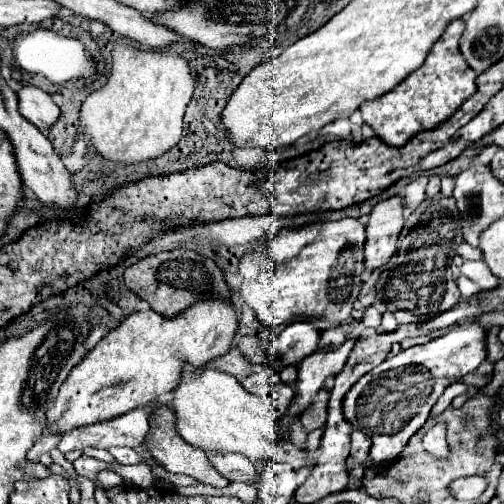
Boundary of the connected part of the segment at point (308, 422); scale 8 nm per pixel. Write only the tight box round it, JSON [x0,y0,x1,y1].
[300,394,326,432]

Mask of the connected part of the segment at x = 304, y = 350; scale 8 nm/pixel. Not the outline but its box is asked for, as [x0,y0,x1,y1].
[268,320,320,366]

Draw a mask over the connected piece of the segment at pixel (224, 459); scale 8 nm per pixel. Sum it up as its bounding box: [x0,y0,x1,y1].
[206,454,258,484]

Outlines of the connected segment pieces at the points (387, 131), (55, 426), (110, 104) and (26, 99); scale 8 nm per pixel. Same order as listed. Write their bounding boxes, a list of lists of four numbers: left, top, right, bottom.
[[360,18,476,146],[46,298,238,432],[80,44,196,162],[18,86,60,128]]

